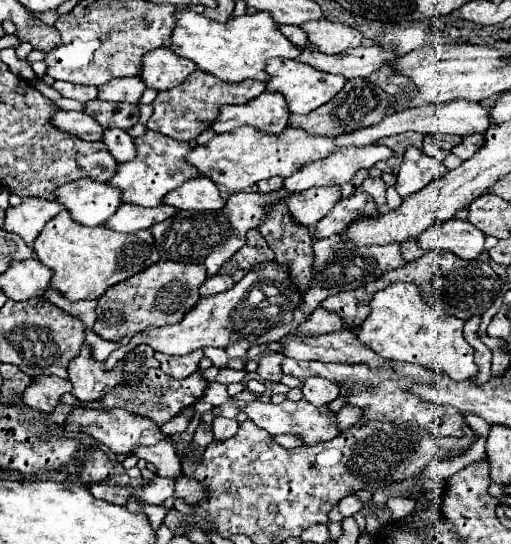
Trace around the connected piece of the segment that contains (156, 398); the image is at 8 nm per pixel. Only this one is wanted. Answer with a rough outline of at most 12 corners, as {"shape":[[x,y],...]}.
{"shape":[[160,368],[140,386],[118,386],[102,408],[126,408],[164,426],[196,404],[208,382]]}

